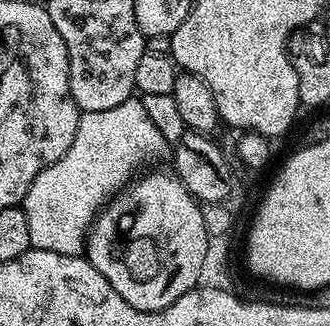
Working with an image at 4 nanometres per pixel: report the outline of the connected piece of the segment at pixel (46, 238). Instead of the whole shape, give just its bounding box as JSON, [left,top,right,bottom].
[21,96,163,256]

